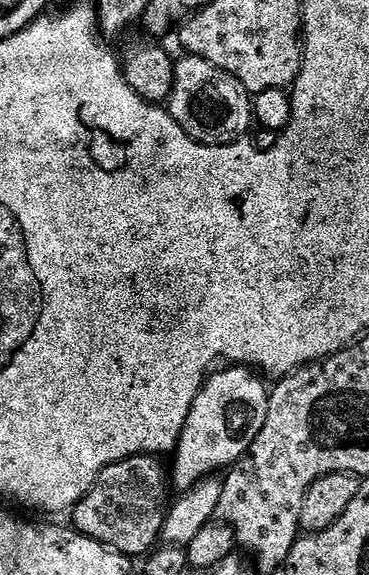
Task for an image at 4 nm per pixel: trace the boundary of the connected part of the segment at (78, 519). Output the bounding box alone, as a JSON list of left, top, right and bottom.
[71,465,169,559]

